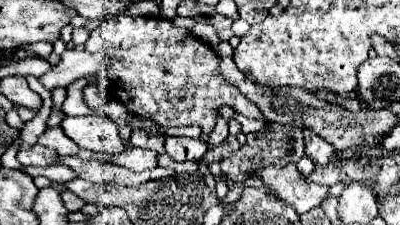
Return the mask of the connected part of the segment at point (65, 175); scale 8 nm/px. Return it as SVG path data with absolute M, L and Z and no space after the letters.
M52 165L52 167L42 167L42 169L38 169L38 167L26 167L22 171L28 173L28 175L32 175L32 177L44 175L44 177L54 179L58 183L68 183L68 181L72 181L74 177L77 177L76 171L72 171L70 167L64 167L64 165Z

